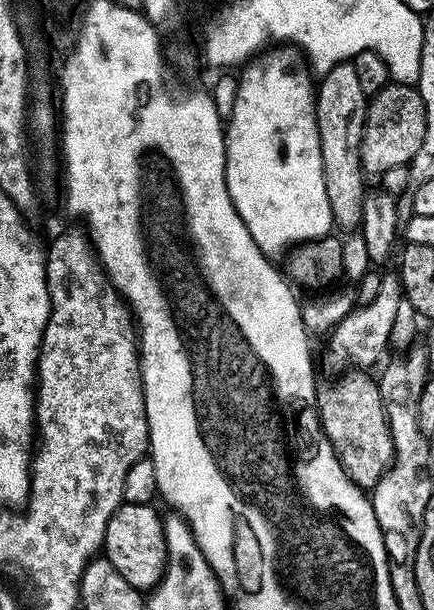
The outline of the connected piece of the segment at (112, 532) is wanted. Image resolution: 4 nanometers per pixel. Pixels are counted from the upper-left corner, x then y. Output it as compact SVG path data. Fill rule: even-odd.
M120 504L107 527L107 539L105 541L105 559L111 563L129 582L129 586L140 590L154 589L155 585L162 579L163 573L167 571L167 530L164 517L159 517L159 512L151 504Z

